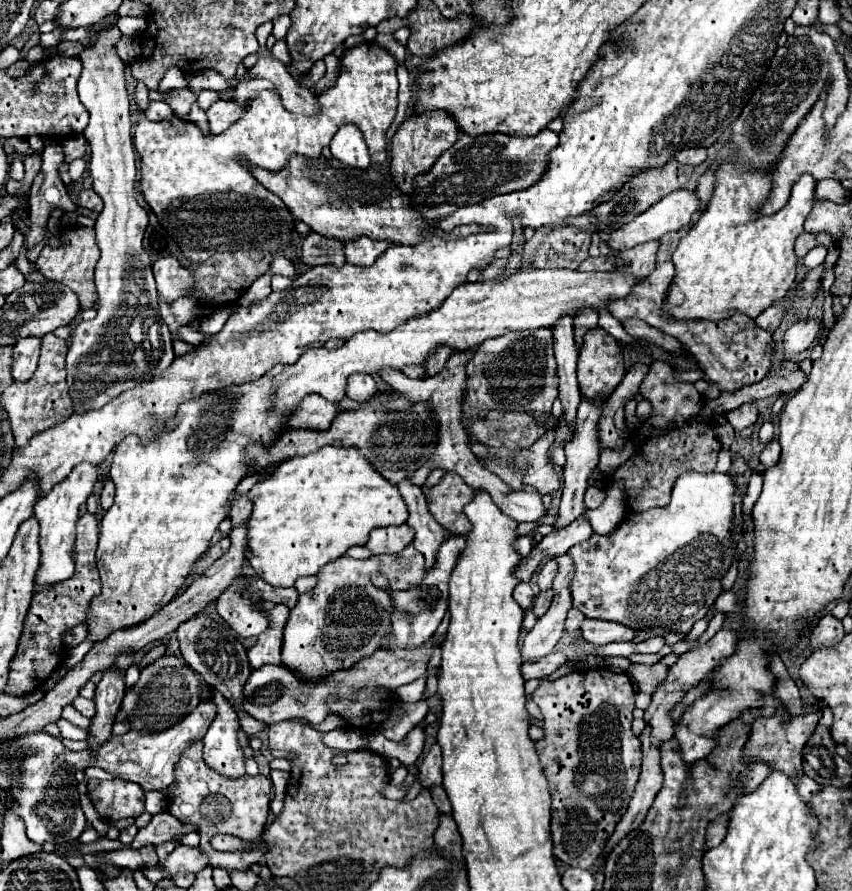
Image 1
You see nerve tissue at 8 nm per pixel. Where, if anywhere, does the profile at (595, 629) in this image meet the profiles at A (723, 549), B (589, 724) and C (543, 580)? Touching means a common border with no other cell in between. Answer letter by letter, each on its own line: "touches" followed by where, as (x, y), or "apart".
A: touches (614, 622)
B: apart
C: apart

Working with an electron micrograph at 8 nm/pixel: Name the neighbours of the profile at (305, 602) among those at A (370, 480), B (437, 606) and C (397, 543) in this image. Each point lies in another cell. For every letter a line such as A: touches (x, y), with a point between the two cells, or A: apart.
A: touches (330, 562)
B: touches (393, 604)
C: touches (393, 553)

